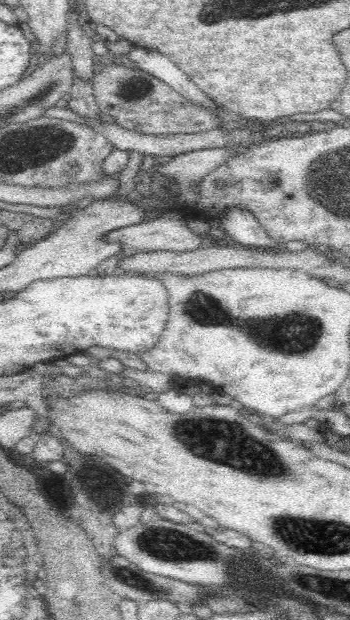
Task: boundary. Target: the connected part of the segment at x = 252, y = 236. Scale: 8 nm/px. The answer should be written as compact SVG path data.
M232 208L219 220L225 228L225 234L231 239L233 245L241 248L257 246L257 248L275 248L275 243L259 222L249 213L241 208Z

